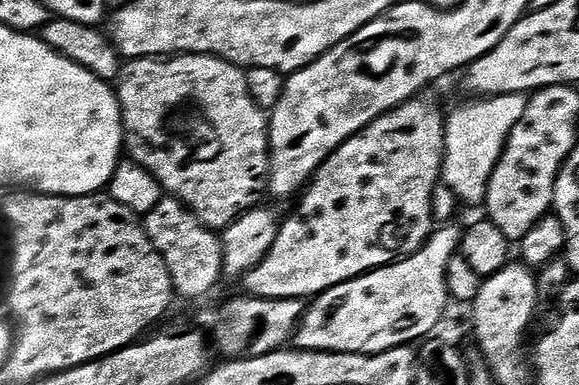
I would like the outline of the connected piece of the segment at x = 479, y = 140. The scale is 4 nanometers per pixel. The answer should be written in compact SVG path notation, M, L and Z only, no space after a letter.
M505 94L504 96L489 96L486 98L475 98L472 104L463 104L455 113L446 117L445 123L447 133L445 134L445 154L443 155L442 183L447 184L453 190L453 194L464 205L482 205L487 199L487 187L489 178L501 158L501 154L507 145L509 134L527 109L528 97L523 94Z

